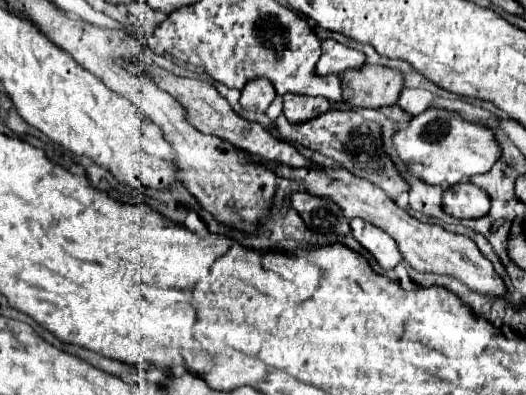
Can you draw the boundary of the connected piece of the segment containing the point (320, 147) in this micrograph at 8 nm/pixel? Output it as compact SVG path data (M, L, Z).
M332 109L324 115L318 115L318 119L310 119L304 123L290 123L284 115L280 115L276 121L276 131L280 137L288 143L300 143L312 151L318 151L334 161L338 161L346 171L350 171L356 177L362 177L374 185L378 185L390 199L396 199L400 193L408 191L408 183L398 173L396 165L392 163L388 151L382 143L382 125L376 121L366 121L358 111L354 109Z

